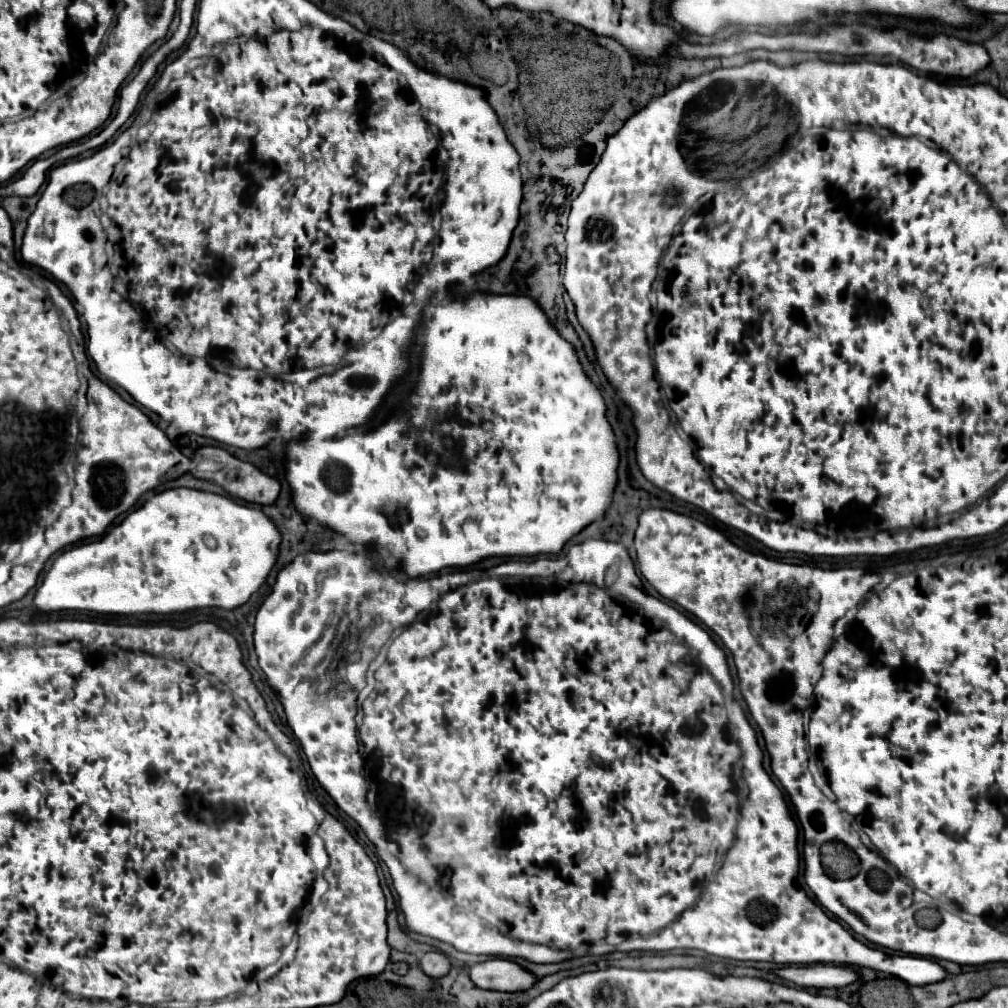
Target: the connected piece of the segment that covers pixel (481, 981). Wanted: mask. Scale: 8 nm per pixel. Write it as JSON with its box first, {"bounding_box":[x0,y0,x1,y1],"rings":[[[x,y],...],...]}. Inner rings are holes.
{"bounding_box":[469,959,537,991],"rings":[[[489,959],[469,967],[471,981],[491,991],[527,991],[537,981],[531,973],[509,959]]]}

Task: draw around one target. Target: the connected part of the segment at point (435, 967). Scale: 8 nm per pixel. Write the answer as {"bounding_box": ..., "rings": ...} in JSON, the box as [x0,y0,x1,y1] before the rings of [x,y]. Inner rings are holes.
{"bounding_box":[423,953,451,977],"rings":[[[425,953],[425,967],[423,967],[423,973],[429,975],[429,977],[445,977],[447,973],[451,971],[451,961],[443,955],[443,953]]]}

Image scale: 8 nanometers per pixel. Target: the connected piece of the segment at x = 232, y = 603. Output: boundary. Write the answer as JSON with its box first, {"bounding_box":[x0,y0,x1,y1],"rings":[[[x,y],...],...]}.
{"bounding_box":[33,487,281,613],"rings":[[[175,487],[155,493],[143,507],[129,513],[121,525],[111,529],[99,541],[61,553],[33,599],[39,611],[81,609],[95,613],[189,613],[201,607],[219,607],[233,611],[265,583],[279,555],[281,533],[273,519],[263,511],[231,501],[229,497],[187,487]]]}

